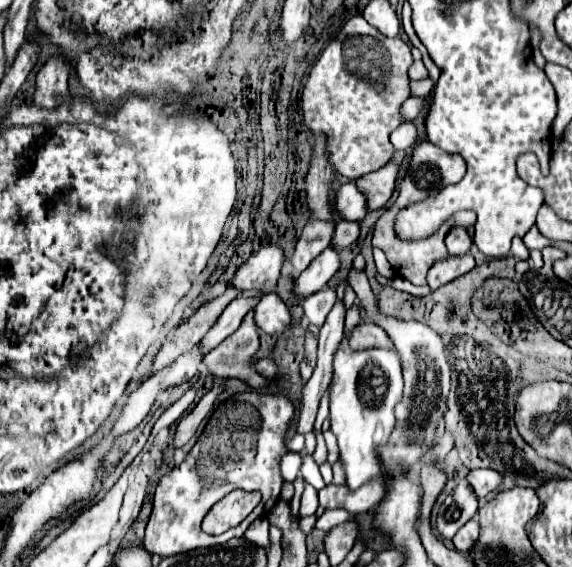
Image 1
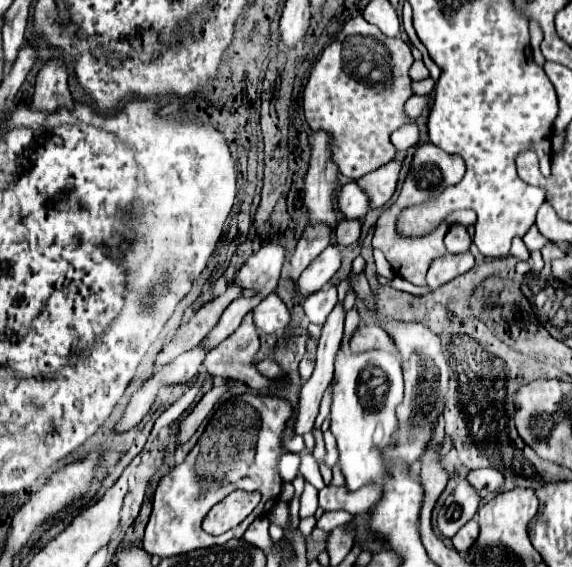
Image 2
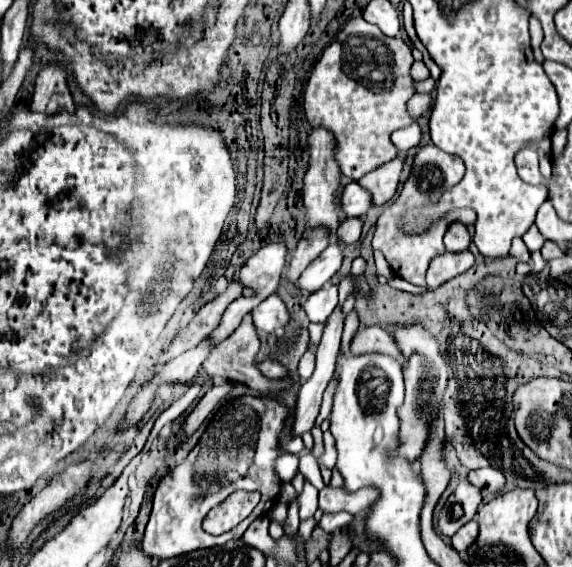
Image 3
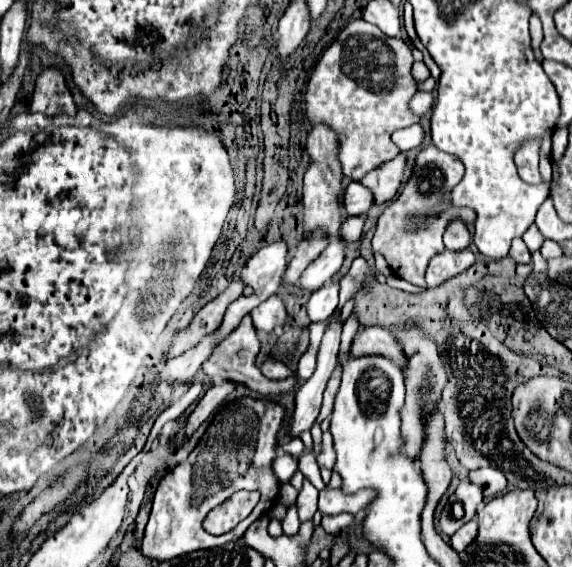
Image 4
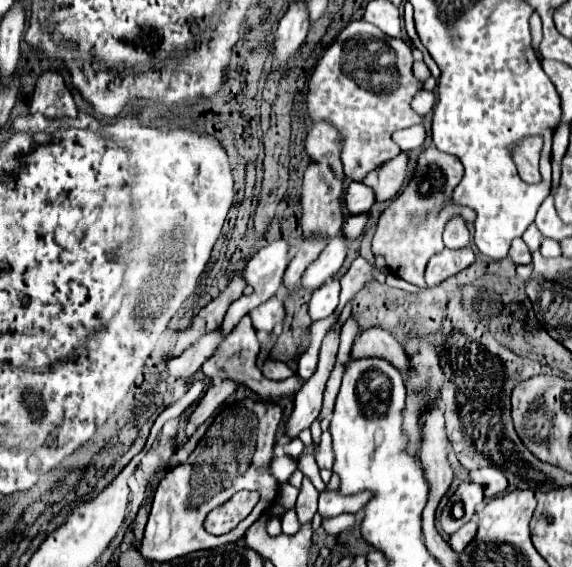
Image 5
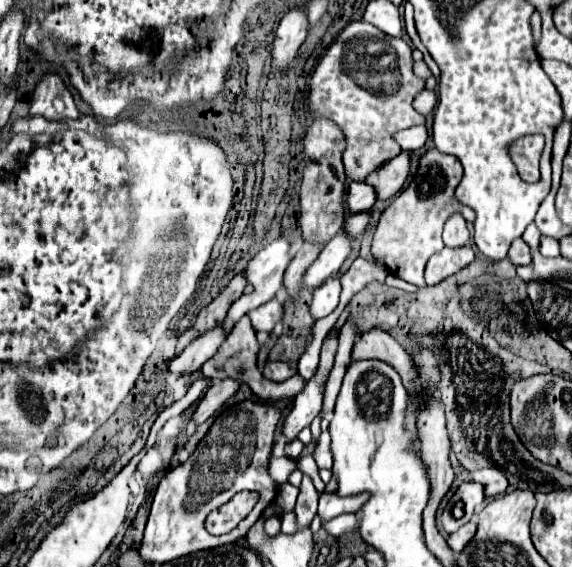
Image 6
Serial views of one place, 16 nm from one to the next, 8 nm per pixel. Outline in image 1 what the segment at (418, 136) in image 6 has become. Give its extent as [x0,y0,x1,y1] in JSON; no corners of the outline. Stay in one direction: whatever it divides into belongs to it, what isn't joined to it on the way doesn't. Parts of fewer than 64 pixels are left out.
[390,122,418,150]

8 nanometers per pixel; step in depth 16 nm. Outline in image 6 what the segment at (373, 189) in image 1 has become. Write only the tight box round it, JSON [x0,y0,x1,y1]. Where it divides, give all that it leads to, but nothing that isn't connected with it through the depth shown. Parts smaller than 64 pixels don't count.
[364,152,410,200]

